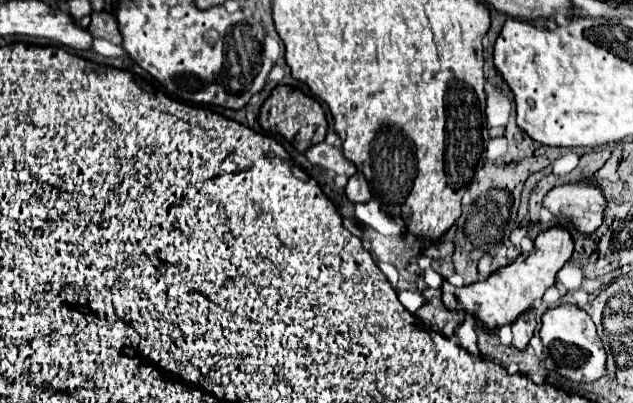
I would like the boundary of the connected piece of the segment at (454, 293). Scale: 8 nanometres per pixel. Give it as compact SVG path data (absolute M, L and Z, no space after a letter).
M552 227L534 239L534 249L528 255L522 253L514 263L498 269L488 279L476 281L466 287L454 287L448 281L444 281L442 301L452 311L472 313L474 319L480 321L482 327L488 331L512 325L524 311L532 309L534 301L540 299L548 287L554 285L556 273L570 259L572 251L574 243L570 239L570 233L564 227Z

